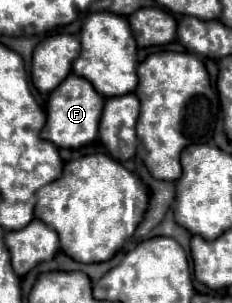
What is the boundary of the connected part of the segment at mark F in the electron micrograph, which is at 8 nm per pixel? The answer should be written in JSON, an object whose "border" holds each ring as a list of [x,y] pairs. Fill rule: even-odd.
{"border":[[[70,75],[58,89],[50,93],[48,107],[46,107],[48,121],[42,129],[42,139],[48,139],[56,147],[64,147],[64,149],[80,149],[92,143],[98,135],[102,105],[104,105],[104,99],[94,91],[94,87],[86,79]]]}

